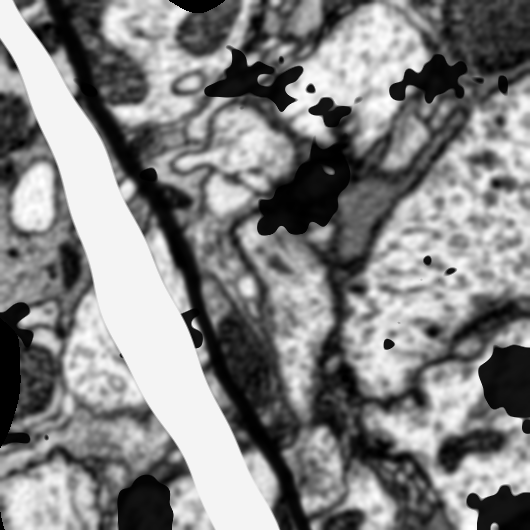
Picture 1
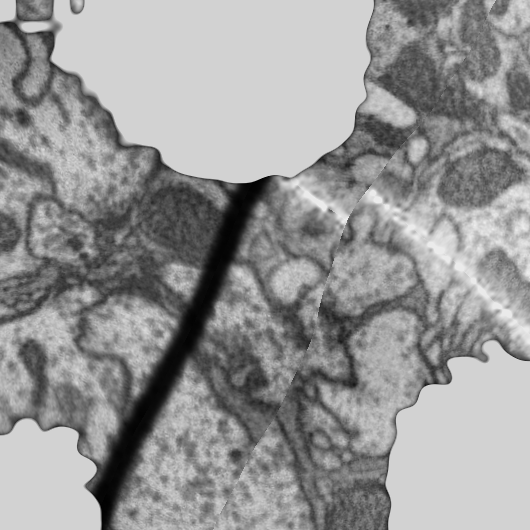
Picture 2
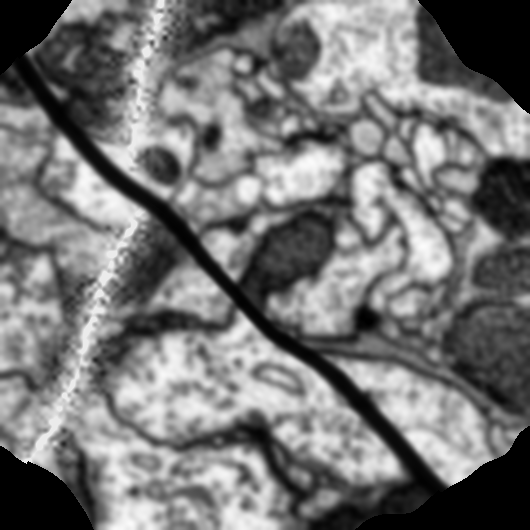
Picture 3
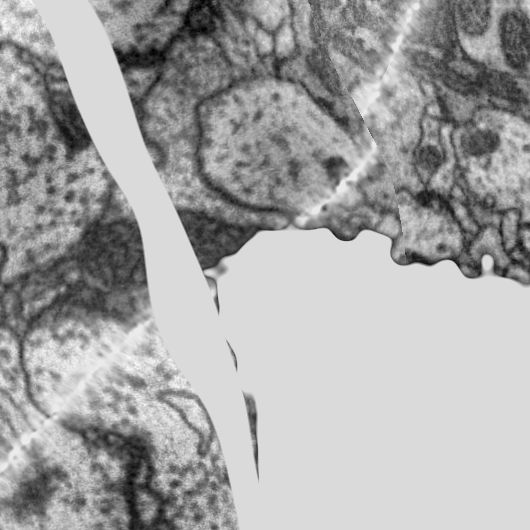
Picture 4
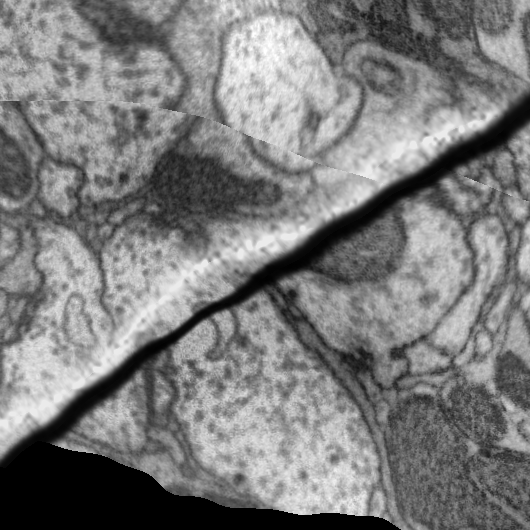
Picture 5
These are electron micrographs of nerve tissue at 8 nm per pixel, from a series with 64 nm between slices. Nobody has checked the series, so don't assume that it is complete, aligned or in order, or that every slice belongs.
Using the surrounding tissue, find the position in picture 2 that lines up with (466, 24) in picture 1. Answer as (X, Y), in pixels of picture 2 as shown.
(372, 510)

